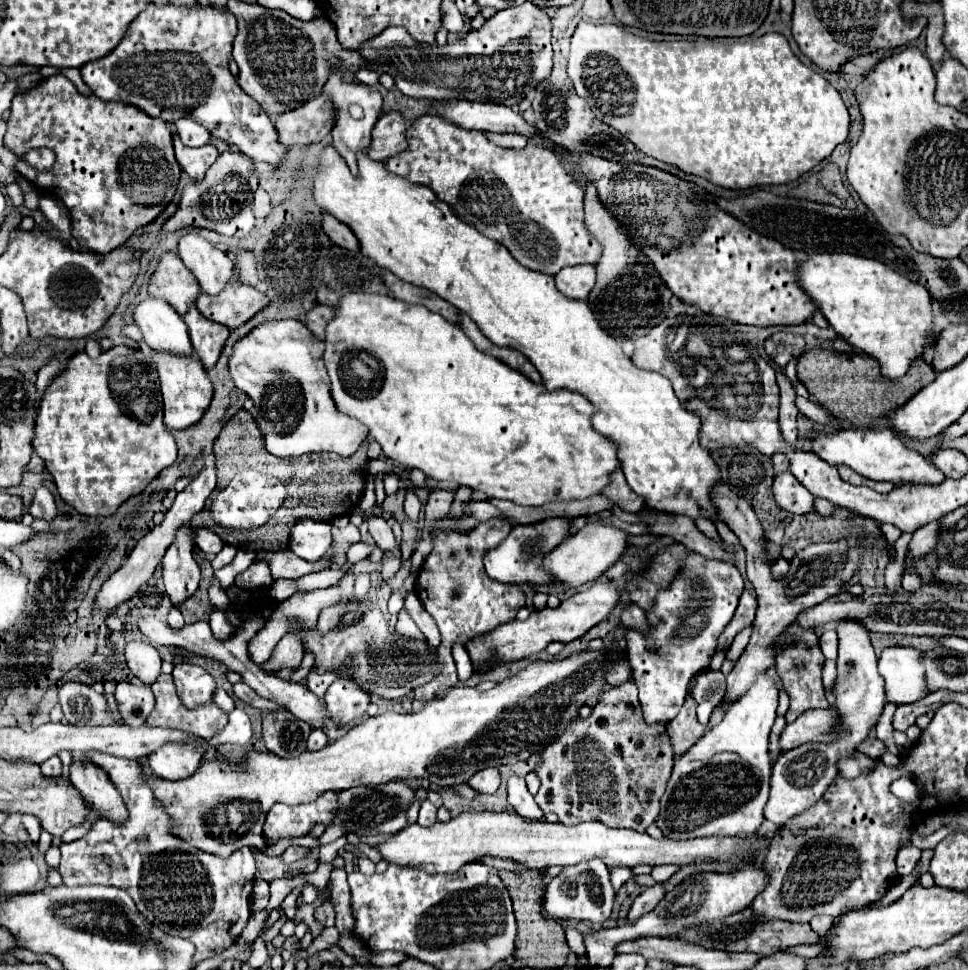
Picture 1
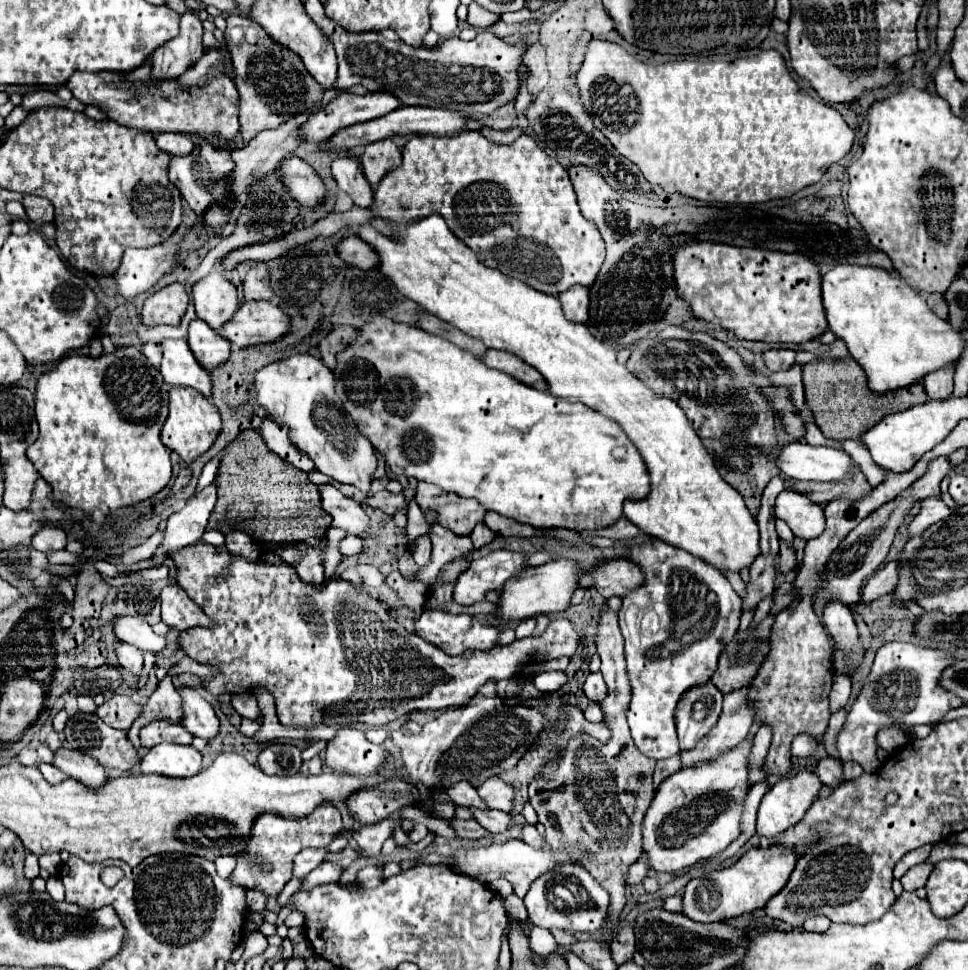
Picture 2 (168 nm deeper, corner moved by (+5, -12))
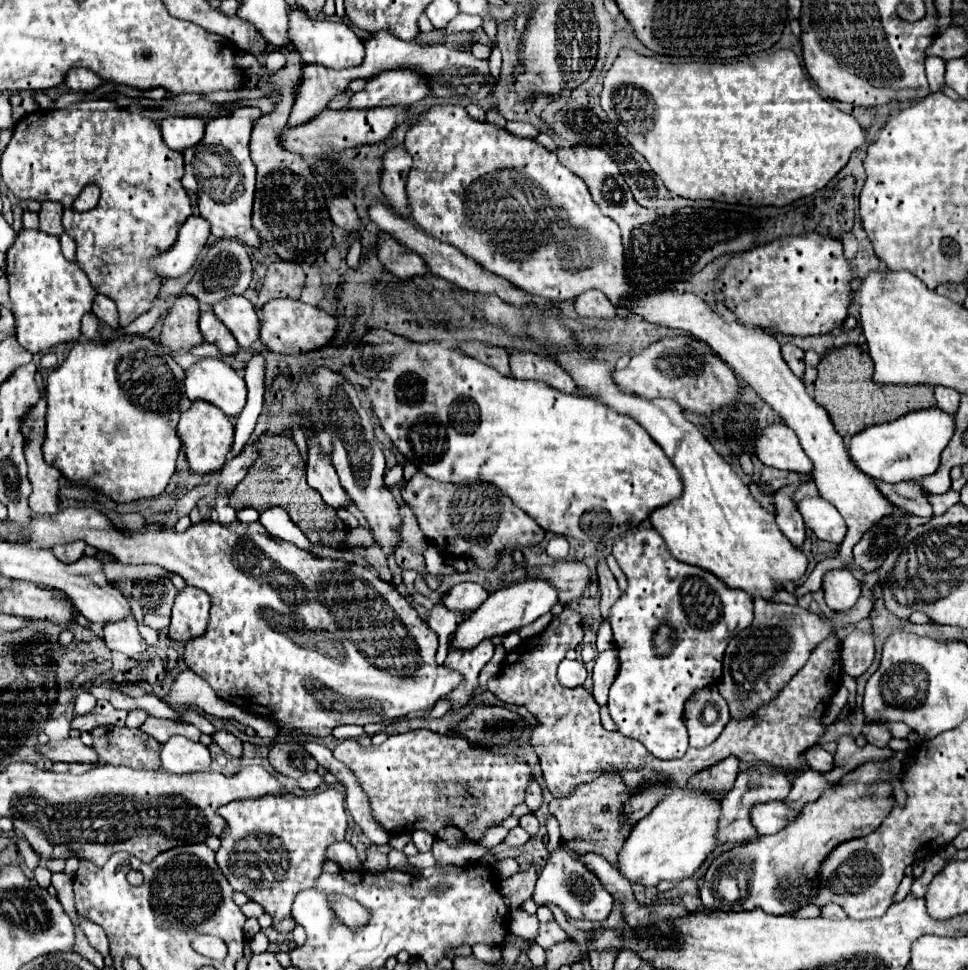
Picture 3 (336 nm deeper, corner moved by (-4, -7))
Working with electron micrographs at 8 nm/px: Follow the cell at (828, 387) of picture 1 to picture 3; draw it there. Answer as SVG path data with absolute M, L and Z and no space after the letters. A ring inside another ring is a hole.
M846 345L828 351L818 365L818 379L814 381L814 399L822 405L834 429L842 437L852 437L862 429L886 421L894 421L906 411L934 407L934 389L930 385L878 385L872 381L872 359L860 345Z

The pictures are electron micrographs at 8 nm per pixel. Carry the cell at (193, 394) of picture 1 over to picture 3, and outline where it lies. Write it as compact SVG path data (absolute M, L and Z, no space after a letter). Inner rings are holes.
M194 401L192 407L180 417L178 435L184 445L190 469L194 473L214 473L220 471L226 463L226 455L234 441L234 427L218 407L212 407L204 401Z

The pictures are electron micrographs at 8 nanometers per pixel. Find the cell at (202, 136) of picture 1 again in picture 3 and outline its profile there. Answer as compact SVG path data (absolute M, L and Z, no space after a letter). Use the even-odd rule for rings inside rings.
M166 117L160 123L162 137L166 145L174 151L194 147L204 137L204 129L206 129L204 117Z

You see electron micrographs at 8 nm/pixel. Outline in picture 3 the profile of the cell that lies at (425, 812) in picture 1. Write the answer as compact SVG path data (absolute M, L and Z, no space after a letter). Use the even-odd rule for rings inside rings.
M418 829L418 831L414 831L412 833L412 841L414 841L414 845L418 847L418 851L430 851L432 849L432 843L434 843L434 837L428 833L428 831L424 831L424 829Z

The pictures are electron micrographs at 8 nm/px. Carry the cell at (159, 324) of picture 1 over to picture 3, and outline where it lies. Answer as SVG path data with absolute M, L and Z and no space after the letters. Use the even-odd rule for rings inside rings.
M200 357L184 377L188 399L208 401L220 407L228 417L238 415L246 403L244 379L222 359Z

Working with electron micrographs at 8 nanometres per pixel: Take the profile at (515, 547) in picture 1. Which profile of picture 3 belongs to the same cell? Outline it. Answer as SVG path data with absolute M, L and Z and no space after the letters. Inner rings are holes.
M458 583L450 589L444 605L458 611L476 611L488 599L488 591L478 583Z

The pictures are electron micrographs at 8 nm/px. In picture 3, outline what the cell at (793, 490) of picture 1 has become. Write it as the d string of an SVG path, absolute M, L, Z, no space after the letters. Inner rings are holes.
M802 497L796 503L796 507L806 527L812 529L818 539L830 543L842 543L846 535L846 523L832 503L828 503L822 497Z

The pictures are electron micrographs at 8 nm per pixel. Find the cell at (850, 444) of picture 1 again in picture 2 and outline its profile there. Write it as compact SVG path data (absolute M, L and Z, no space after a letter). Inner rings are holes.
M791 442L783 446L775 458L777 468L795 480L831 482L851 472L851 456L843 450L809 446L807 442Z

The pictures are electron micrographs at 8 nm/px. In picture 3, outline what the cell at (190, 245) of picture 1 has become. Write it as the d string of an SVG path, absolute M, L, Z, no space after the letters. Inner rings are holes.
M228 295L212 307L214 315L228 327L236 337L238 345L248 349L258 339L258 317L254 305L244 295Z

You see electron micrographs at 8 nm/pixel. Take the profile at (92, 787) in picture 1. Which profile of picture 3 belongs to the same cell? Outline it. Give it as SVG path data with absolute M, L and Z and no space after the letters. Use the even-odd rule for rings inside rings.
M62 739L62 741L48 741L46 745L38 743L38 751L48 757L50 761L66 761L66 763L90 763L98 765L100 759L96 751L84 745L80 739Z

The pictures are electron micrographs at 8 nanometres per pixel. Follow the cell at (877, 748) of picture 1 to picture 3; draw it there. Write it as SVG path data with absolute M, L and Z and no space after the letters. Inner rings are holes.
M806 769L806 771L794 781L792 791L790 791L790 795L788 795L786 799L790 799L788 803L794 805L794 807L796 807L796 803L798 803L798 807L804 807L806 803L812 803L812 801L820 799L820 795L822 795L824 791L828 791L830 787L838 787L838 783L830 783L824 775L818 775L816 771Z

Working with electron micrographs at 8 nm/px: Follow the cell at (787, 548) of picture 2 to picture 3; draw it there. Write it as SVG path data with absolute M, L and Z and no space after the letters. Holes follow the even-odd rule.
M788 485L782 487L776 495L774 495L774 503L776 503L776 523L780 527L780 531L790 539L790 543L800 549L804 539L806 539L806 529L804 529L804 521L792 501L792 493L798 489L798 485Z

